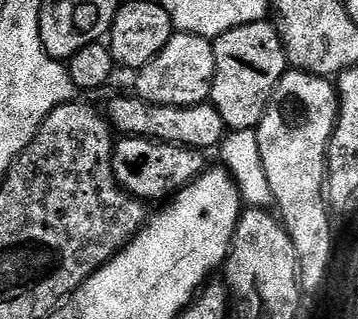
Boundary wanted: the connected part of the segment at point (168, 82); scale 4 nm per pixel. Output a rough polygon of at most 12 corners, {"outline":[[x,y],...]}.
{"outline":[[172,38],[135,74],[149,105],[203,105],[214,83],[214,44]]}

